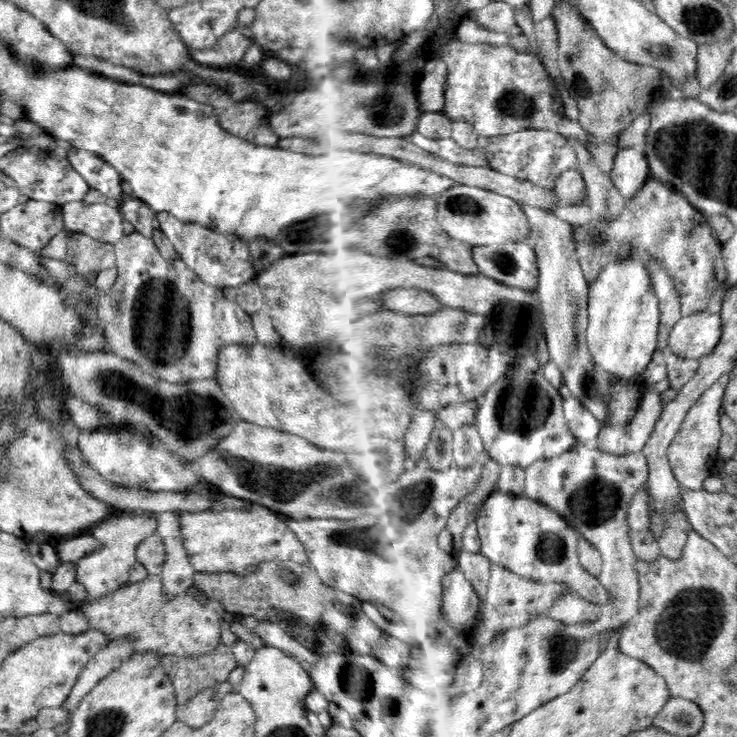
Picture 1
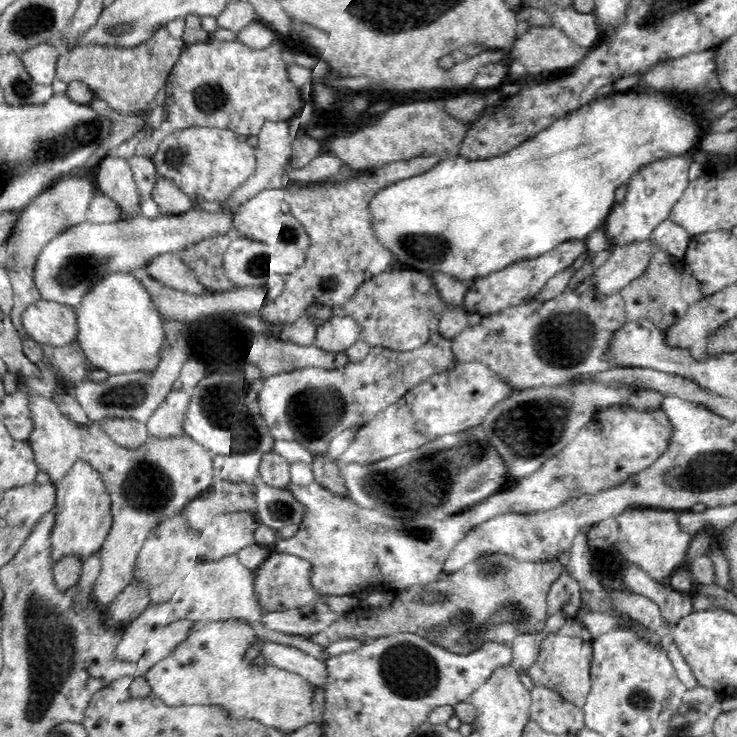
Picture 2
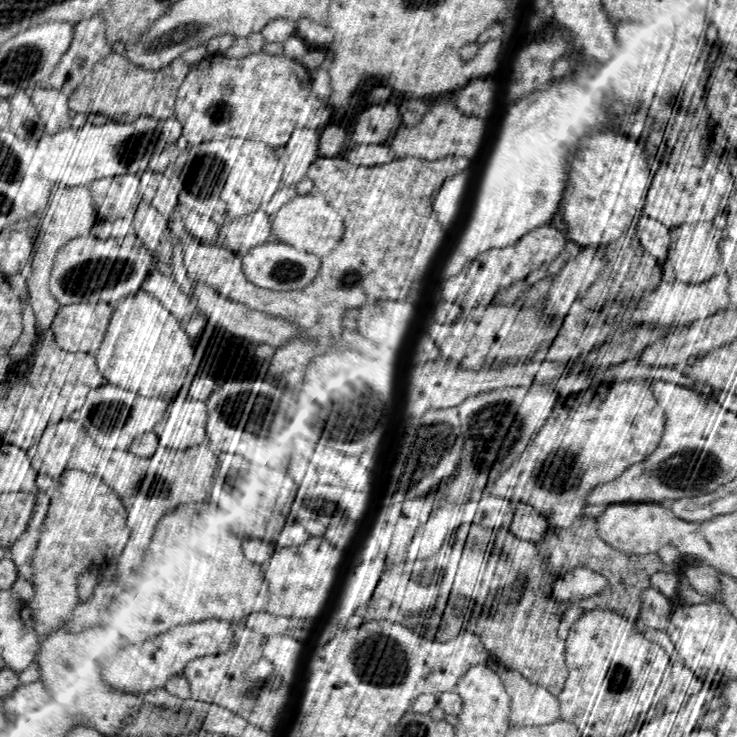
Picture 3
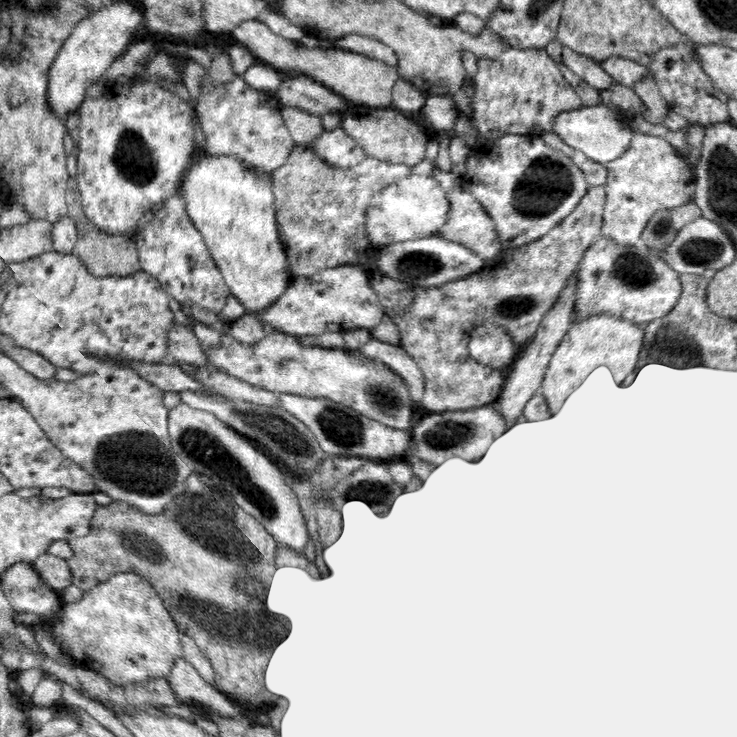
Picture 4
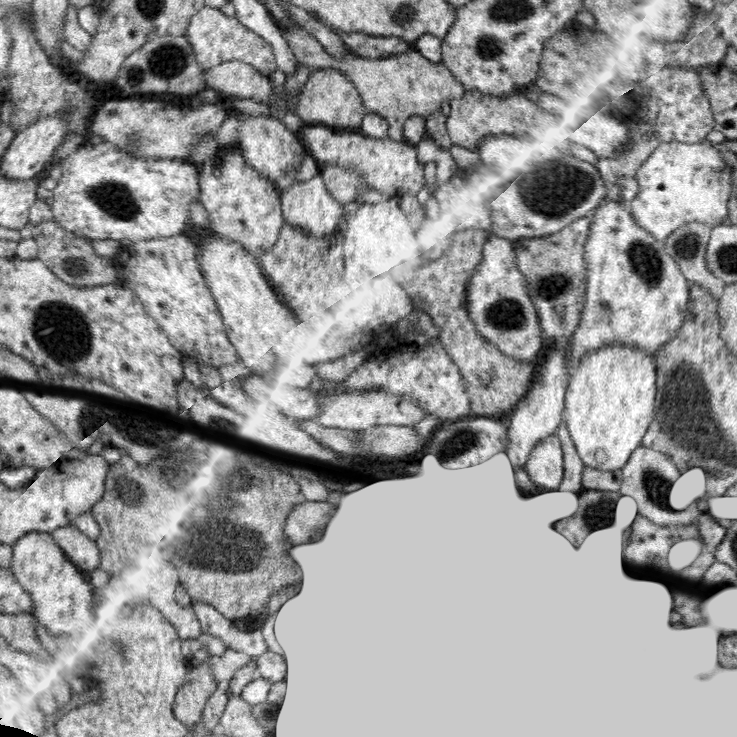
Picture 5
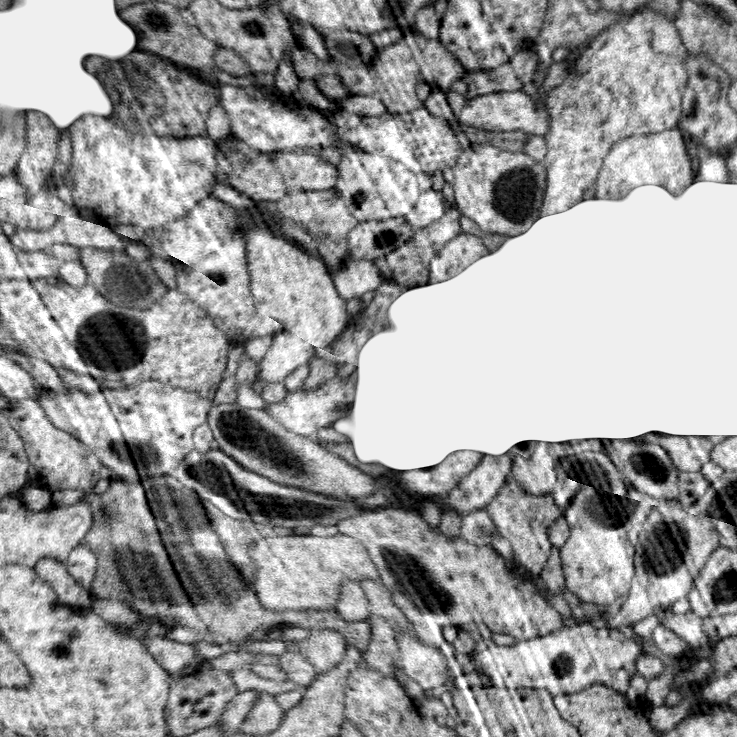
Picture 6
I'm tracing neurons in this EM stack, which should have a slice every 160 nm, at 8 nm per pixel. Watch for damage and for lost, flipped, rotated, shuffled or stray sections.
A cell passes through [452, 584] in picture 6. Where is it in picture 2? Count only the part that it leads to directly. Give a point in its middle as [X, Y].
[281, 579]

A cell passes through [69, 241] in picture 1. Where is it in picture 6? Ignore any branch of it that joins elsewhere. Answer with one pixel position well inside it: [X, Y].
[128, 282]

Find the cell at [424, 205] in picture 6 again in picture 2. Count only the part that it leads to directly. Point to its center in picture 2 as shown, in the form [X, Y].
[71, 261]

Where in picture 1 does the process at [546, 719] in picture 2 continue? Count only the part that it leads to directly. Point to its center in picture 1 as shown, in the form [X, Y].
[200, 711]

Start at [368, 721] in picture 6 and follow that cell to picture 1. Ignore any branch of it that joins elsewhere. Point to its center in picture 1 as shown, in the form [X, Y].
[385, 710]

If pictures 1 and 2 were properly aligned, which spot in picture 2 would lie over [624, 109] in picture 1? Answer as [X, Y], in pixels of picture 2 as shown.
[116, 102]

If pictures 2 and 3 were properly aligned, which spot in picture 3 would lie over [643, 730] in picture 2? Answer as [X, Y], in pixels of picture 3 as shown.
[628, 724]

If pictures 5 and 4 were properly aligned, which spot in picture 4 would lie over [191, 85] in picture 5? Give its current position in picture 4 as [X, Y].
[208, 36]

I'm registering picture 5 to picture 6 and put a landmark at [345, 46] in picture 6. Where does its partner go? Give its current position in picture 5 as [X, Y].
[340, 53]

